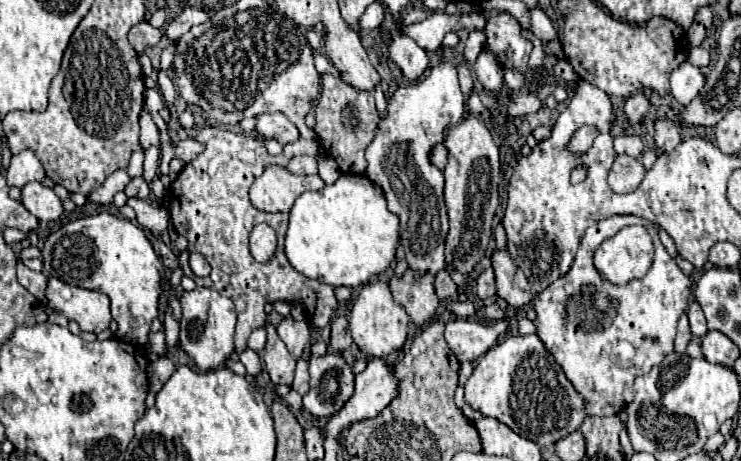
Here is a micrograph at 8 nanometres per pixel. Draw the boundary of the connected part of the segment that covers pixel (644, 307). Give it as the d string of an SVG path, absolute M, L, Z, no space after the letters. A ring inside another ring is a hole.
M610 216L586 230L572 270L560 280L556 280L554 284L550 284L542 294L538 294L532 306L538 314L534 320L534 324L538 326L538 338L544 342L544 346L554 356L554 360L560 364L560 368L564 370L566 378L572 382L576 392L584 398L584 408L588 416L614 416L620 410L624 410L634 398L636 376L650 372L654 364L660 364L666 354L674 352L676 324L678 324L678 318L688 308L690 292L692 292L690 278L682 274L674 258L664 250L654 224L650 224L648 220L640 216ZM632 224L642 224L648 230L656 246L656 260L642 280L632 280L626 286L614 286L602 280L602 276L592 264L592 256L594 256L594 250L606 238L614 236L620 228L626 228Z

